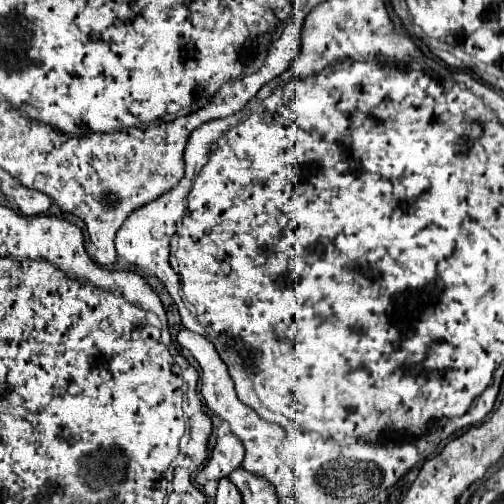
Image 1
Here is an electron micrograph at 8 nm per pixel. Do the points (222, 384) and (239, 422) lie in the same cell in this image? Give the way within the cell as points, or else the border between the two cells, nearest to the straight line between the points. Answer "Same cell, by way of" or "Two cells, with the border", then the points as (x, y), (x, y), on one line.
Same cell, by way of (232, 403)

